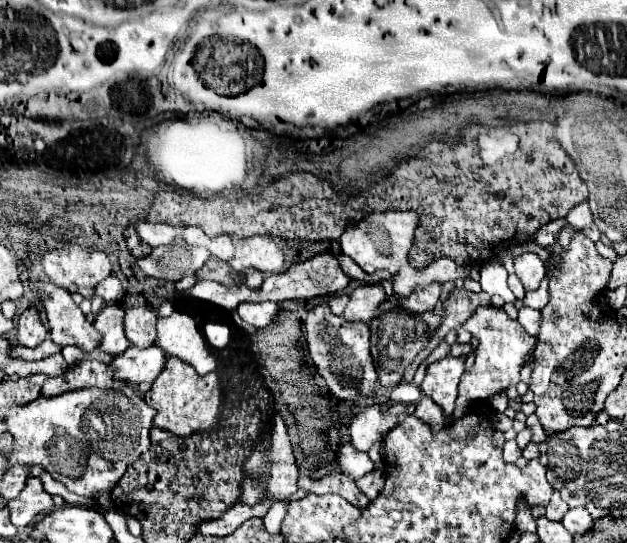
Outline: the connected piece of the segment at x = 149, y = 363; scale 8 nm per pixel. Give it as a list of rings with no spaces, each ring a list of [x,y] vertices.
[[[130,345],[122,355],[114,355],[110,367],[114,369],[114,379],[128,381],[130,385],[138,385],[142,381],[152,383],[164,369],[166,353],[156,345],[138,349]]]

